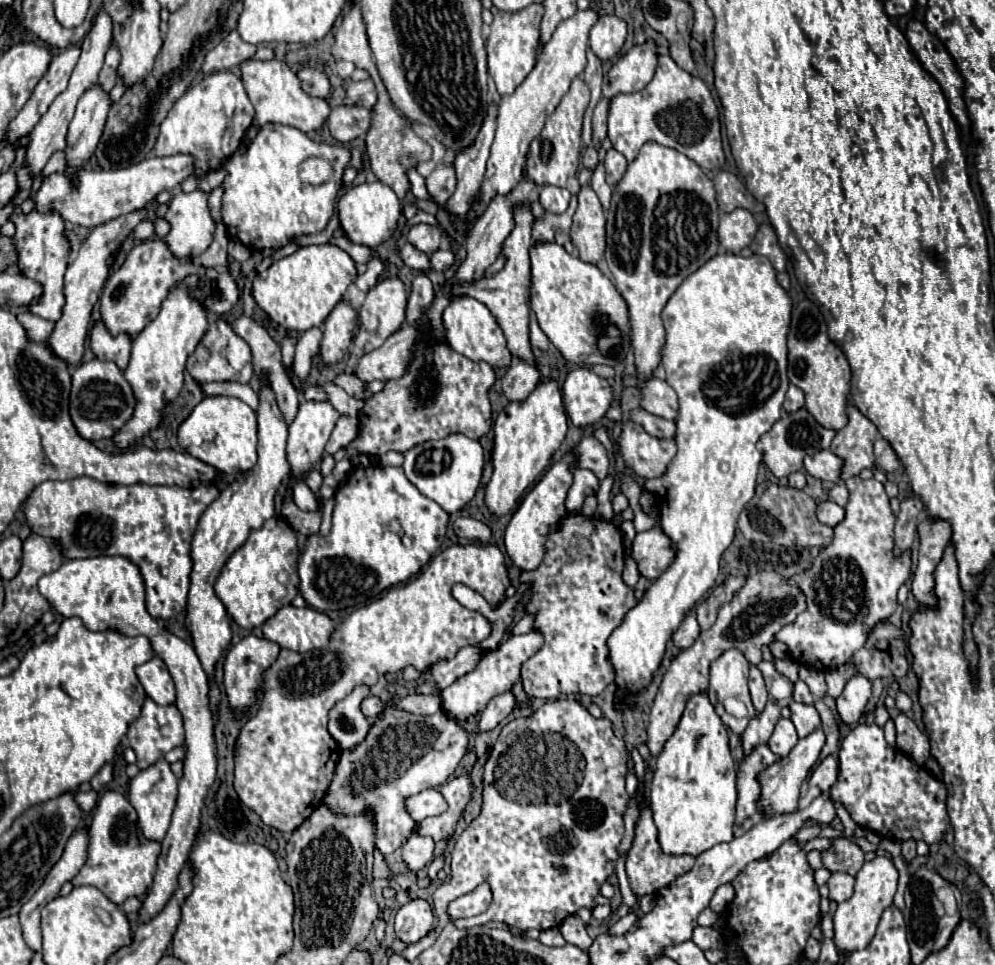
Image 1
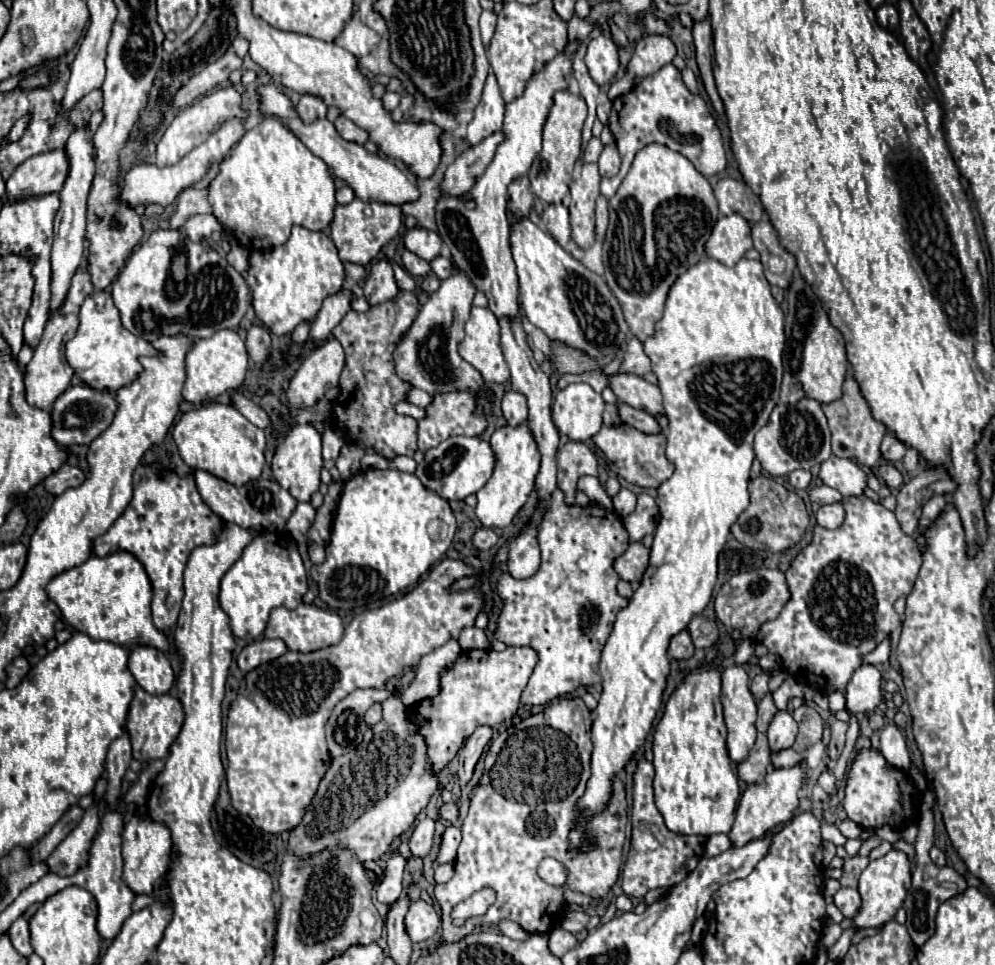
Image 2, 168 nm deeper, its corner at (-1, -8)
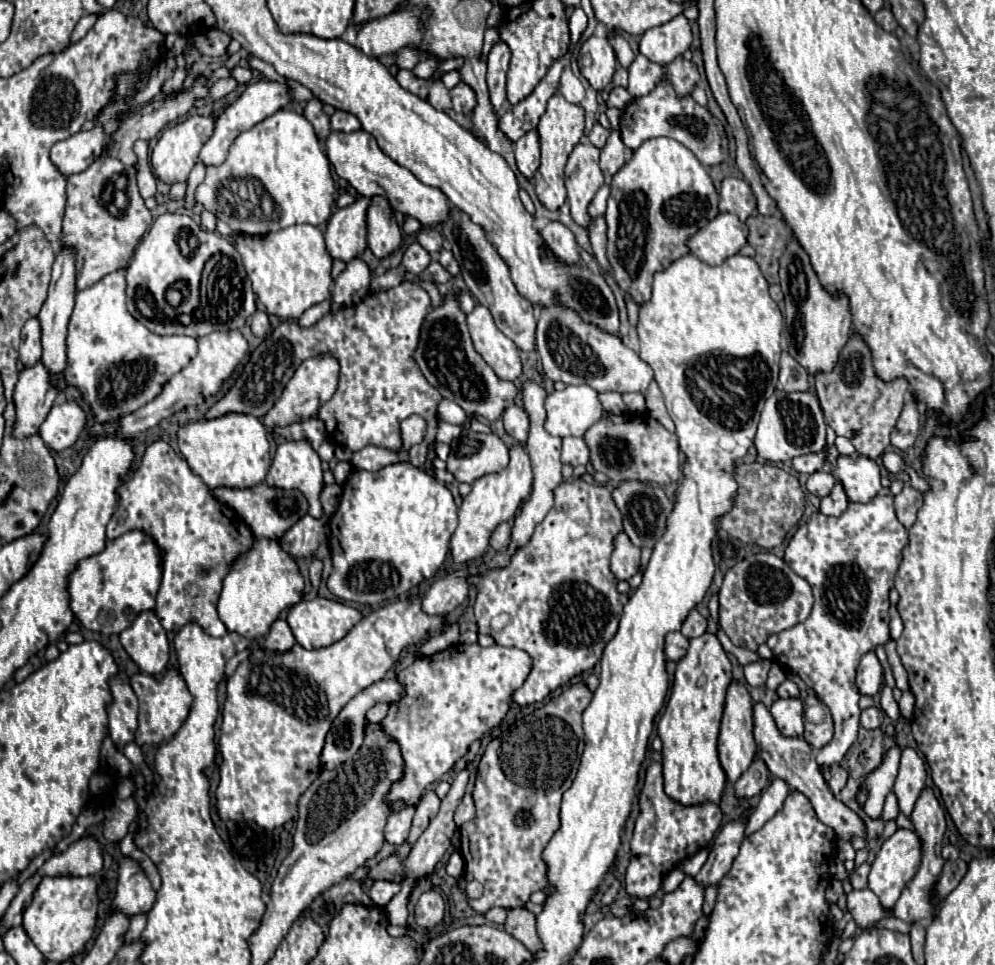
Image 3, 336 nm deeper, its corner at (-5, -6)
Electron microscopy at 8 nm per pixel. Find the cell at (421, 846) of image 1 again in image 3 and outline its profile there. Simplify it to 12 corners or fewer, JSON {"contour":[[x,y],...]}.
{"contour":[[428,792],[418,804],[410,830],[410,844],[438,814],[440,798]]}

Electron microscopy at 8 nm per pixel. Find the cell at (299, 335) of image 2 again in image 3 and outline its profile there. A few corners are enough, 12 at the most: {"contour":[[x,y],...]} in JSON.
{"contour":[[330,300],[316,304],[300,316],[302,328],[314,326],[330,312]]}

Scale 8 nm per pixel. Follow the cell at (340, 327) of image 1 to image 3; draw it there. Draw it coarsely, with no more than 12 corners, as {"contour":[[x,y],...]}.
{"contour":[[330,352],[304,360],[264,426],[316,416],[336,392]]}

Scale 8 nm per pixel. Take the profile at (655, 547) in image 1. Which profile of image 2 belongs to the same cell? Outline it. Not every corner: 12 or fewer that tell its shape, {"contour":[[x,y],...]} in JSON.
{"contour":[[630,542],[614,560],[622,580],[642,580],[650,550],[642,542]]}

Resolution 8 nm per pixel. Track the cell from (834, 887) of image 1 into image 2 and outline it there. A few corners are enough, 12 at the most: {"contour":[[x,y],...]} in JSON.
{"contour":[[840,888],[834,904],[846,918],[860,910],[860,894]]}

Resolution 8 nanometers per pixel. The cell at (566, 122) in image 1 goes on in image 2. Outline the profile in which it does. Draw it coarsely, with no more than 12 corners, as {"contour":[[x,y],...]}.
{"contour":[[560,90],[528,172],[546,204],[568,196],[586,102]]}

